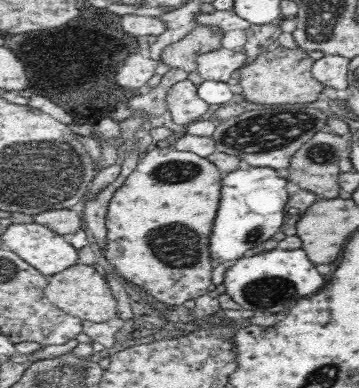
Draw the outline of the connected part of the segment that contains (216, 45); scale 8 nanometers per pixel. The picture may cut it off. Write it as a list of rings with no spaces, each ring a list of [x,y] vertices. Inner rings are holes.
[[[198,25],[182,40],[166,45],[160,61],[170,69],[182,69],[188,74],[194,72],[200,55],[220,48],[221,36],[218,27]]]

